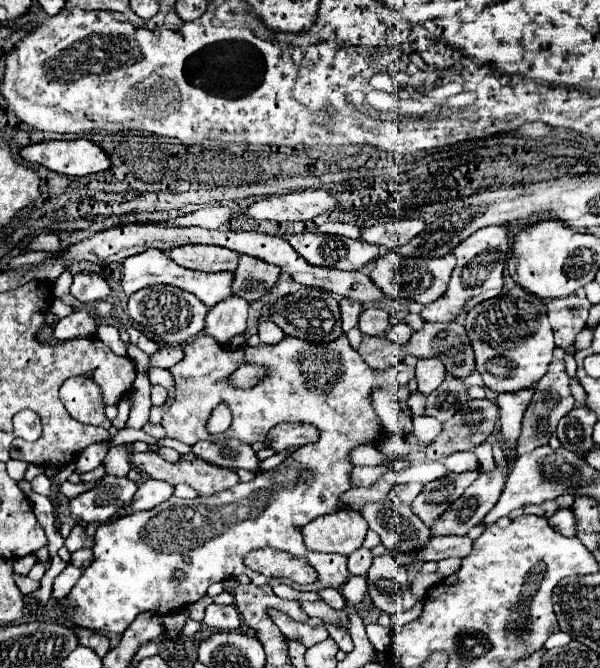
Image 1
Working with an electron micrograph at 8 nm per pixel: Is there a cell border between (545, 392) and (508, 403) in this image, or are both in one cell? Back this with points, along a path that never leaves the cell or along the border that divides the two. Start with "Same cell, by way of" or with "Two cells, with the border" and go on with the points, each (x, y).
Two cells, with the border (517, 455), (515, 447), (519, 440), (519, 433), (521, 433), (524, 414), (533, 398), (534, 389)

